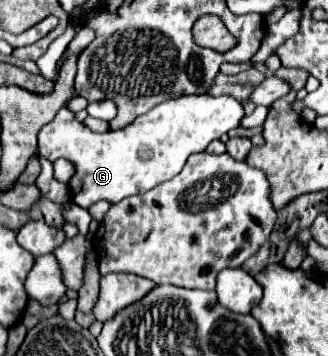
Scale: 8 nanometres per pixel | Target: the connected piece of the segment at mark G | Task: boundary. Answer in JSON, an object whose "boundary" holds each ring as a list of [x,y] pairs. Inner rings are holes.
{"boundary":[[[180,96],[158,104],[122,130],[98,134],[78,122],[74,114],[62,106],[56,118],[42,126],[38,134],[38,154],[50,162],[59,158],[74,162],[76,174],[70,180],[74,204],[82,208],[98,200],[116,204],[126,196],[148,192],[174,178],[184,168],[190,154],[202,152],[212,140],[238,128],[242,118],[244,108],[232,96]]]}

